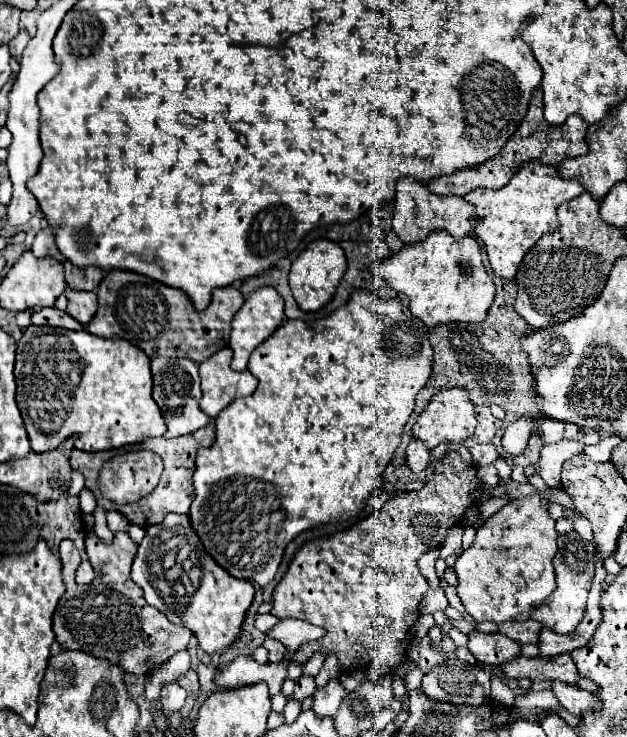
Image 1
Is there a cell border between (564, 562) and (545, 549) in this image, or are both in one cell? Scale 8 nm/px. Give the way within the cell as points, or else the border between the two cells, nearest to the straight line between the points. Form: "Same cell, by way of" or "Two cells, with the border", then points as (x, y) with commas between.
Two cells, with the border (531, 618), (533, 609), (537, 609), (545, 599), (550, 598), (551, 593), (556, 589), (553, 559), (557, 554), (558, 535)

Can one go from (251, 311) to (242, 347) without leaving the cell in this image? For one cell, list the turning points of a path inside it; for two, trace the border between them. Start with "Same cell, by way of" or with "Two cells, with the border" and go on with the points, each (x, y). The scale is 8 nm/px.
Same cell, by way of (254, 327)

